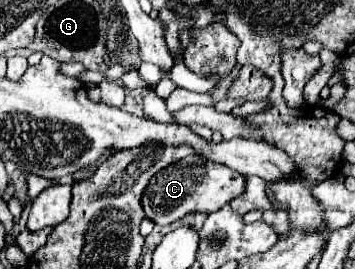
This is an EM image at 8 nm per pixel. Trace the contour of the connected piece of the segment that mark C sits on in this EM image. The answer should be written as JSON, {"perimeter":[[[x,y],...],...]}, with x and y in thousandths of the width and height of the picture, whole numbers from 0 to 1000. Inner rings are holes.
{"perimeter":[[[538,576],[527,591],[510,591],[425,665],[414,703],[403,710],[403,777],[408,799],[442,829],[442,836],[476,836],[544,784],[561,792],[600,792],[639,762],[651,740],[685,725],[690,710],[690,658],[668,636],[651,636],[645,621],[628,621],[623,606],[572,591],[566,576]]]}

